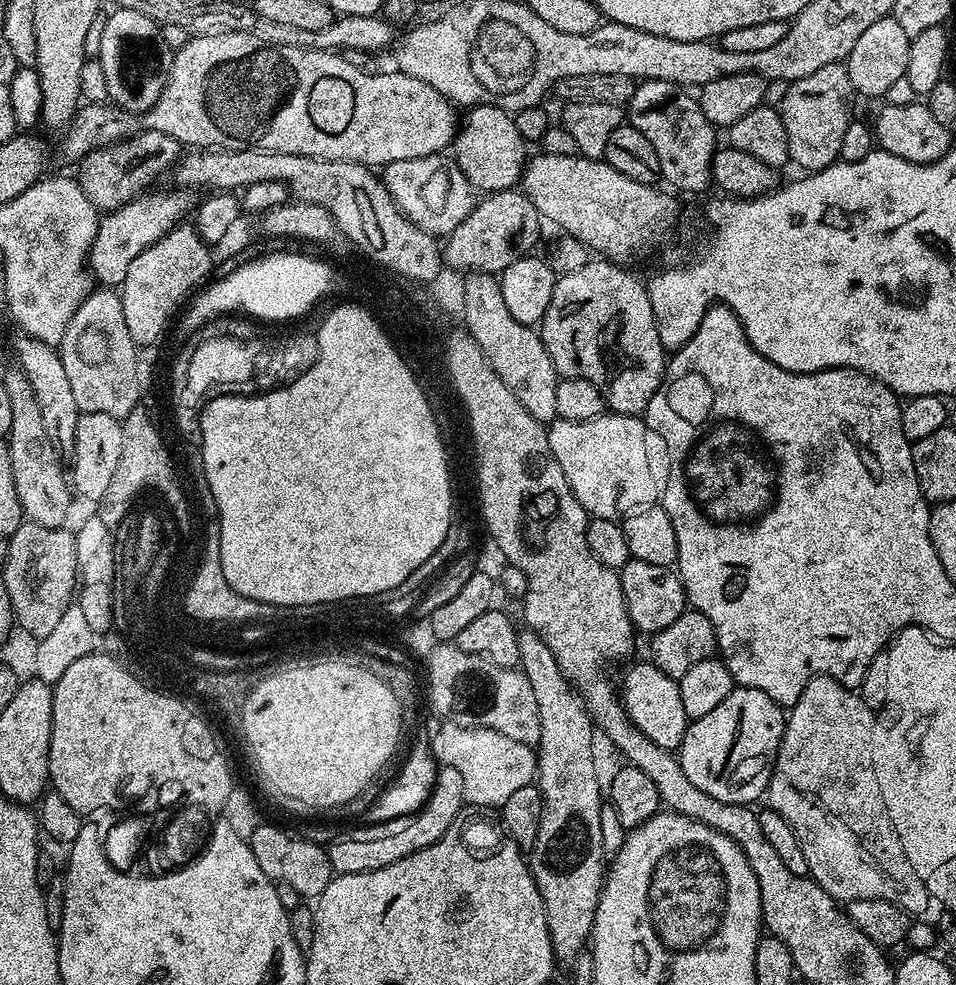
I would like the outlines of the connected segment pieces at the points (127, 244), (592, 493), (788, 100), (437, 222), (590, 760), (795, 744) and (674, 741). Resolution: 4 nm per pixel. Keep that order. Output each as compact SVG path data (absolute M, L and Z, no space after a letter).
M173 188L168 192L156 192L146 194L139 198L122 204L119 208L109 211L101 217L95 241L89 252L89 271L91 275L104 286L123 285L126 278L126 270L130 268L130 262L152 245L161 240L168 232L177 227L187 213L193 211L194 204L188 201L189 191L184 188Z
M605 414L586 422L570 422L557 418L551 421L547 433L550 450L558 466L562 466L562 474L566 474L566 482L570 482L578 502L593 517L616 520L625 514L631 514L663 501L664 491L668 485L668 472L674 460L673 457L668 457L670 451L668 441L648 425L647 419L639 415L619 414Z
M843 63L827 64L806 78L798 78L787 85L784 97L778 103L782 126L786 128L786 142L791 163L808 168L809 173L821 172L837 163L842 134L850 122L848 99L854 96L848 69Z
M441 153L418 159L396 160L385 165L382 179L397 208L408 220L437 238L452 233L476 205L475 191L455 161L448 162Z
M531 630L521 631L518 638L518 654L519 667L530 682L534 698L538 701L540 718L540 743L535 749L535 779L540 790L540 821L536 841L530 849L530 867L544 903L546 926L552 939L552 953L557 958L575 958L585 951L586 941L592 935L596 907L600 901L600 889L606 875L606 855L599 822L602 780L600 784L599 778L596 777L596 756L592 753L594 725L583 699L570 687L570 681L564 677L552 651L544 645L540 636Z
M813 676L798 702L791 705L787 713L784 737L768 783L766 804L786 818L802 846L802 854L806 854L811 879L822 885L833 900L885 900L897 904L903 912L924 914L930 905L928 886L918 878L914 866L910 866L902 842L890 822L886 802L880 798L878 778L872 776L874 712L865 697L863 700L856 695L860 694L830 676Z
M651 662L636 664L624 676L624 692L622 688L624 711L632 719L632 724L650 738L660 748L679 749L682 738L689 726L686 710L682 710L682 694L680 685L673 677L667 676L661 668Z

